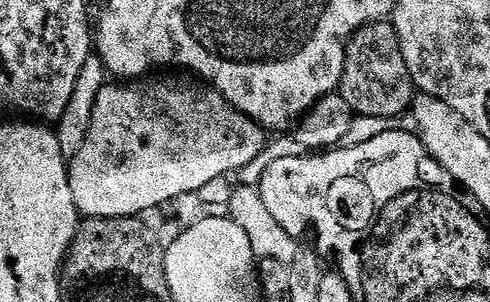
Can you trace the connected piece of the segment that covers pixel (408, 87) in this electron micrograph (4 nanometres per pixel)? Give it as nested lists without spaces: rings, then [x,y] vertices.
[[[389,20],[373,21],[371,25],[365,25],[354,32],[354,37],[346,44],[346,62],[340,92],[348,107],[352,107],[355,114],[361,116],[399,117],[413,106],[416,96],[414,80],[410,78],[408,63],[404,63],[398,33]]]

